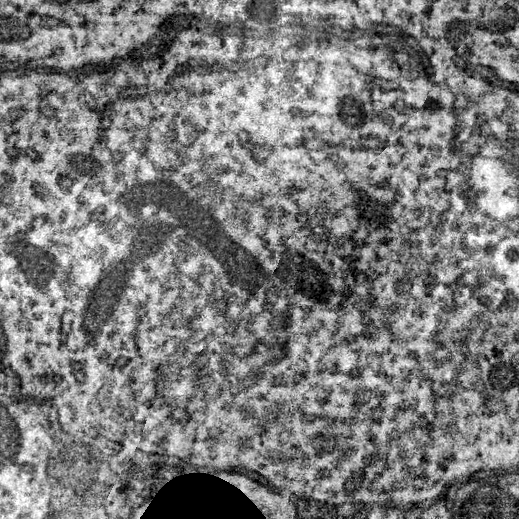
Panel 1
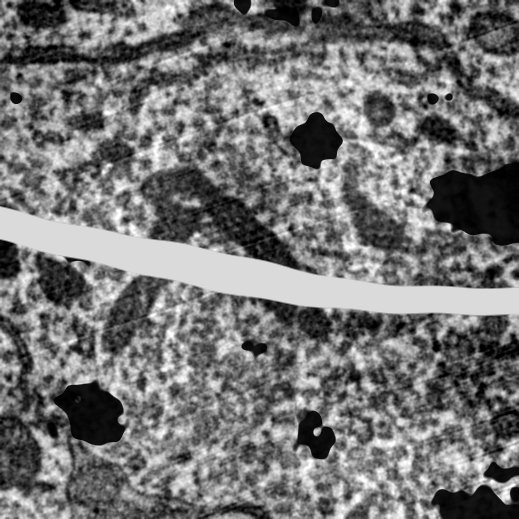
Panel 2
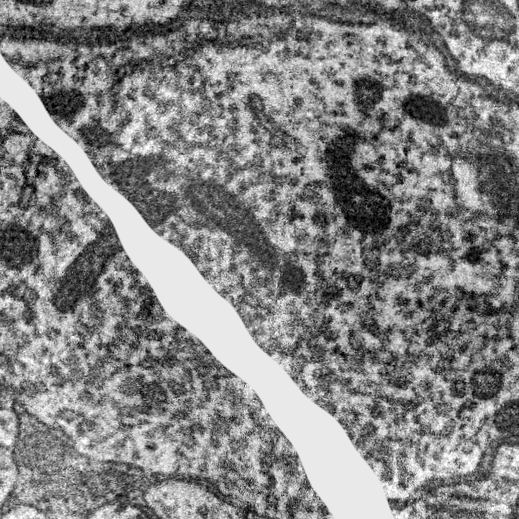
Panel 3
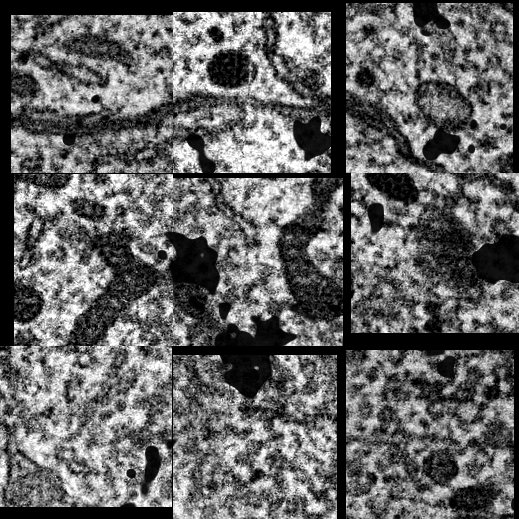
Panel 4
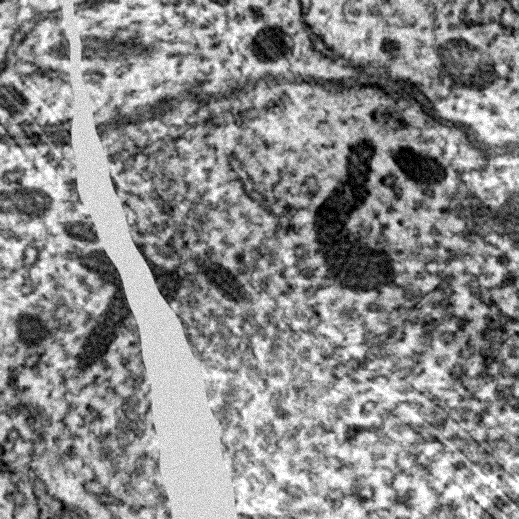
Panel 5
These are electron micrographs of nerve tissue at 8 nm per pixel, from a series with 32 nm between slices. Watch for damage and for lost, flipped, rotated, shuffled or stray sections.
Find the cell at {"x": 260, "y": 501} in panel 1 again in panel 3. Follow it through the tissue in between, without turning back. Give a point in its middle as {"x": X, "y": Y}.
{"x": 197, "y": 514}

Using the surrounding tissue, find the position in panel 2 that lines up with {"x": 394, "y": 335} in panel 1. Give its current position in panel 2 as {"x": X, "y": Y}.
{"x": 398, "y": 378}

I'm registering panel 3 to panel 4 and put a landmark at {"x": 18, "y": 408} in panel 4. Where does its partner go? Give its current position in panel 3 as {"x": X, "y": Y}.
{"x": 22, "y": 370}

